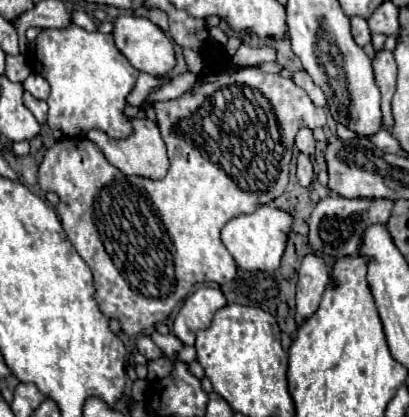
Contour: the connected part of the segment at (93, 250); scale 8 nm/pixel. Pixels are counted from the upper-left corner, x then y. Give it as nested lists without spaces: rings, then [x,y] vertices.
[[[240,67],[236,71],[232,71],[230,75],[220,73],[216,81],[212,83],[200,83],[198,87],[186,91],[182,97],[172,99],[172,101],[162,101],[162,103],[154,103],[154,111],[156,111],[156,123],[160,129],[160,135],[164,139],[164,143],[168,145],[168,159],[170,159],[170,169],[166,173],[164,179],[146,179],[140,175],[124,175],[120,169],[116,169],[114,165],[110,165],[106,161],[106,157],[100,153],[100,149],[90,143],[88,139],[80,139],[80,137],[64,137],[60,141],[56,141],[44,155],[44,161],[40,165],[40,187],[42,191],[52,191],[60,197],[60,203],[56,207],[58,217],[62,221],[62,227],[68,235],[68,239],[72,241],[72,245],[76,247],[78,255],[84,259],[84,263],[90,267],[92,275],[94,275],[94,299],[98,303],[98,309],[102,311],[104,317],[116,319],[120,321],[120,327],[126,335],[136,337],[140,333],[144,333],[144,329],[164,321],[174,305],[178,301],[182,301],[190,289],[196,283],[228,283],[234,279],[236,275],[236,263],[232,259],[232,255],[226,251],[226,247],[220,241],[220,229],[236,215],[240,213],[254,213],[258,207],[272,203],[276,197],[280,197],[288,185],[288,169],[290,169],[290,161],[292,161],[292,151],[294,151],[294,137],[302,127],[308,129],[316,129],[316,127],[324,127],[326,123],[326,109],[322,107],[314,107],[314,103],[310,101],[308,93],[298,87],[292,79],[282,77],[282,75],[270,75],[260,71],[258,67]]]

